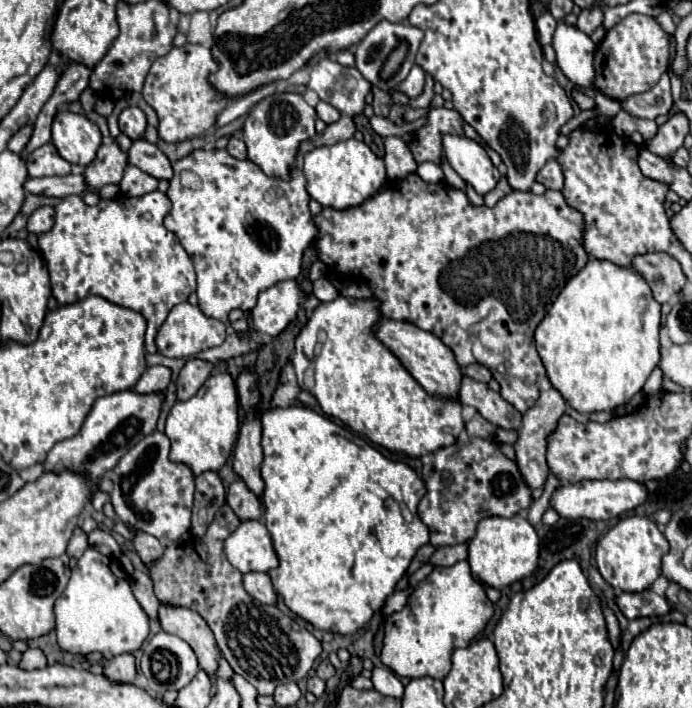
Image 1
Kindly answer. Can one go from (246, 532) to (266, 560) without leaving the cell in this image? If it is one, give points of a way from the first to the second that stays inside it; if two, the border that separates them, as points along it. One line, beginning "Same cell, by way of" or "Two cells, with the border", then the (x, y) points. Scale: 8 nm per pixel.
Same cell, by way of (258, 547)

